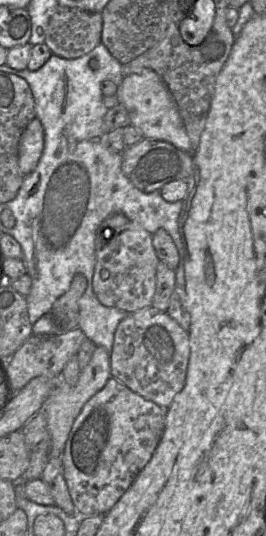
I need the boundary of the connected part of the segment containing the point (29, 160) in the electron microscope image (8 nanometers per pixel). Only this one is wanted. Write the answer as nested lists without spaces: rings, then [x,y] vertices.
[[[35,117],[23,131],[18,151],[18,165],[24,176],[30,174],[37,166],[44,149],[44,129]]]

